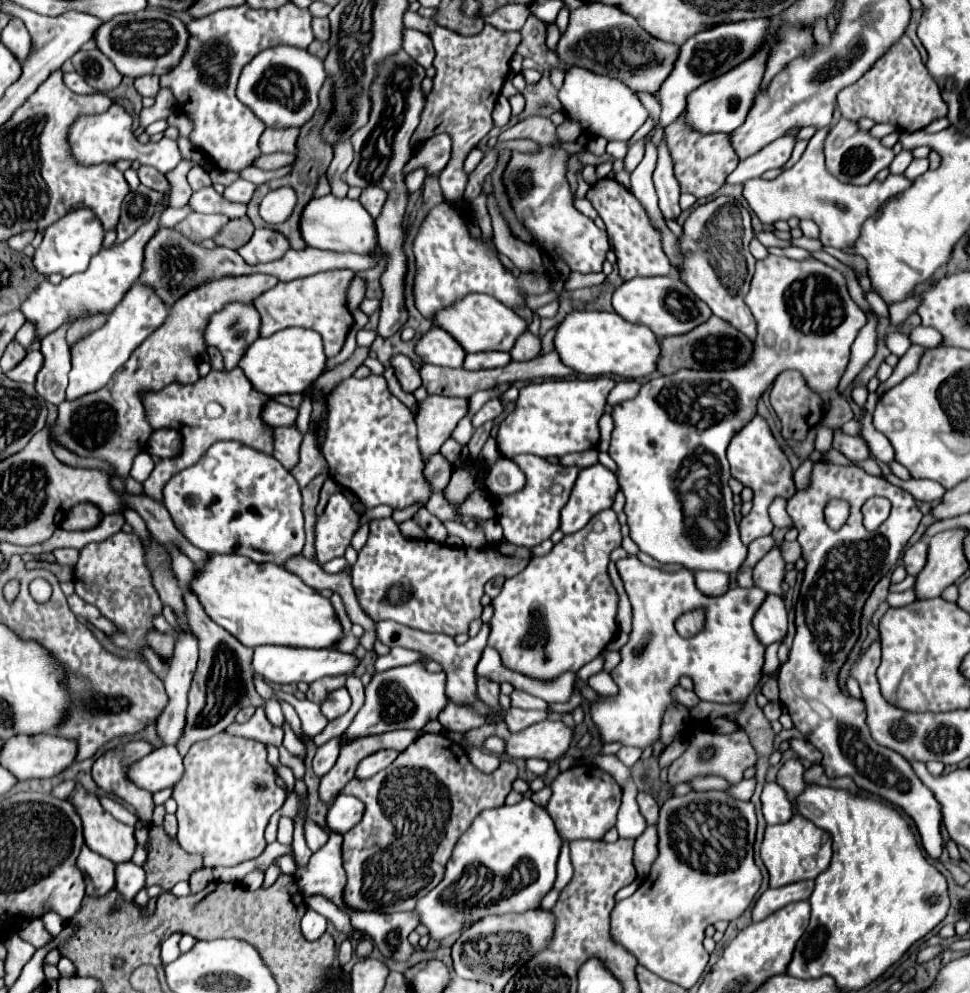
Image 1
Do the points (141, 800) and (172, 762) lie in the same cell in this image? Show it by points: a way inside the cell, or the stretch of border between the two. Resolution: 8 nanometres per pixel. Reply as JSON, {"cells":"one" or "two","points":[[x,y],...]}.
{"cells":"two","points":[[153,793],[139,788],[129,778],[128,771],[132,765],[135,765],[135,762],[142,760],[154,749]]}

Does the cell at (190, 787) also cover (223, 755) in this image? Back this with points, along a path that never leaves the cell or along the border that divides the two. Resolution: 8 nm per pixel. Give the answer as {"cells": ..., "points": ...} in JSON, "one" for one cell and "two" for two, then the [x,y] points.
{"cells":"one","points":[[201,772]]}

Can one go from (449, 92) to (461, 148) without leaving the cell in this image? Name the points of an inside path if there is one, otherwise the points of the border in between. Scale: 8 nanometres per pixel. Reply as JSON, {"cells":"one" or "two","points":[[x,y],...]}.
{"cells":"one","points":[[466,124],[456,132]]}

